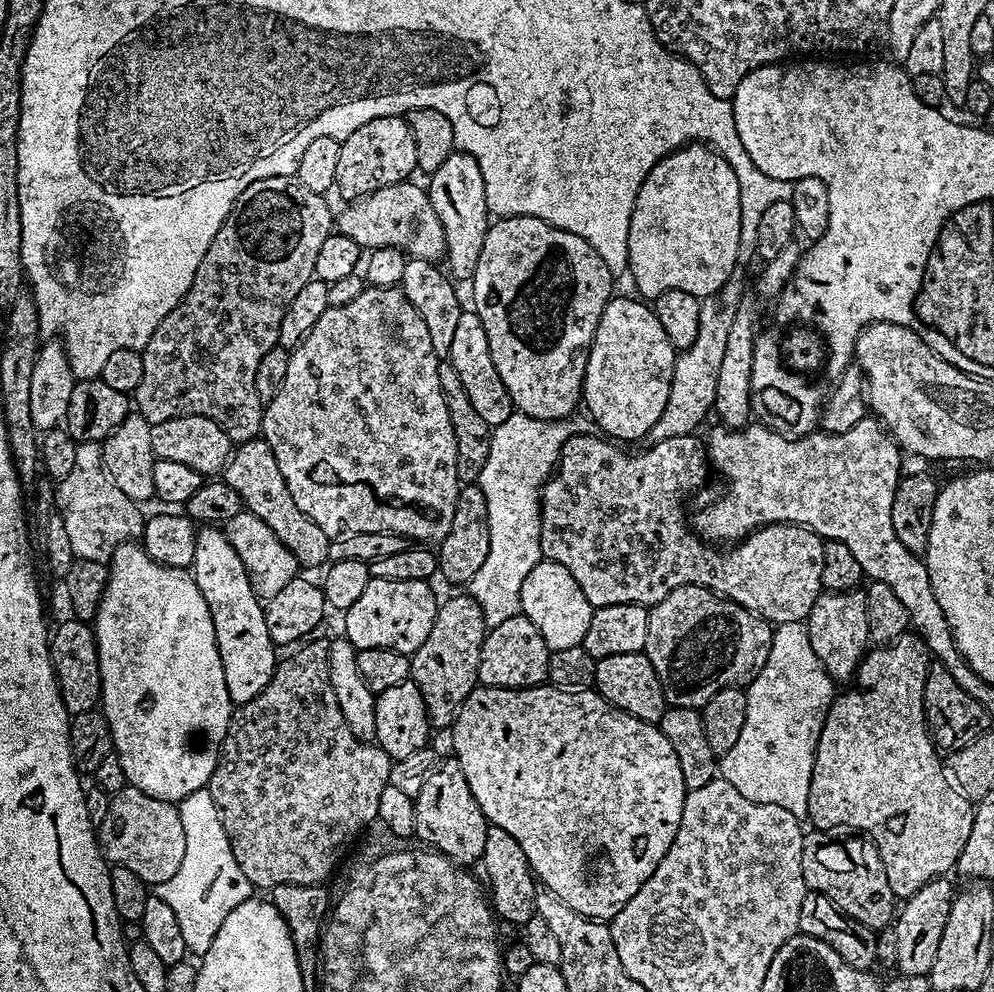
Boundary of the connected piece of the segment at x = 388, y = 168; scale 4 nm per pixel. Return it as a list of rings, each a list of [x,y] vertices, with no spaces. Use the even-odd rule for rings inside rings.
[[[404,116],[374,118],[340,141],[335,187],[338,192],[340,188],[345,201],[351,202],[369,196],[374,190],[382,190],[382,186],[403,184],[411,177],[408,175],[416,171],[414,134],[407,119]]]

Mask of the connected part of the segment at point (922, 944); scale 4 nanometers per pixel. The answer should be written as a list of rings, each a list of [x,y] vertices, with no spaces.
[[[941,878],[926,882],[922,890],[907,897],[899,905],[898,915],[894,920],[897,934],[897,962],[895,967],[902,976],[927,976],[934,966],[934,958],[938,954],[938,942],[942,938],[942,930],[946,930],[946,918],[950,914],[954,887],[951,879]]]

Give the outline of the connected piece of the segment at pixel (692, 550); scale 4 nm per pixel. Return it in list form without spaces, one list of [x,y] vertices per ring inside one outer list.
[[[585,434],[582,436],[571,436],[571,438],[564,443],[562,450],[560,451],[560,460],[556,464],[556,470],[549,476],[548,480],[544,483],[544,490],[540,493],[540,555],[545,560],[552,560],[554,563],[560,563],[566,569],[570,570],[570,574],[574,576],[575,581],[582,588],[586,598],[590,603],[597,608],[605,608],[606,606],[618,606],[619,604],[642,604],[645,606],[651,606],[662,602],[662,598],[666,598],[666,594],[670,594],[670,590],[674,590],[678,586],[686,586],[687,584],[697,584],[703,588],[709,588],[711,592],[717,592],[719,596],[724,596],[727,600],[732,600],[738,606],[742,606],[746,610],[750,610],[754,615],[760,616],[766,621],[771,622],[773,625],[785,624],[786,622],[804,622],[807,621],[810,610],[814,606],[816,599],[820,597],[822,591],[822,554],[824,553],[824,540],[817,532],[811,532],[808,528],[805,528],[802,524],[767,524],[764,528],[759,528],[756,532],[752,532],[746,539],[739,541],[735,546],[729,547],[727,550],[721,550],[719,547],[713,546],[700,539],[696,535],[695,531],[684,521],[684,499],[691,494],[695,488],[700,488],[704,484],[704,479],[707,478],[708,472],[710,473],[710,461],[705,445],[702,443],[701,437],[693,434],[691,436],[683,436],[682,438],[666,438],[666,442],[658,442],[657,444],[645,447],[645,452],[627,452],[627,447],[621,446],[619,443],[613,442],[611,439],[605,438],[600,434]]]

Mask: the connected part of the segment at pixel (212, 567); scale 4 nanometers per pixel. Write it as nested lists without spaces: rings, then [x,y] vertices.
[[[204,526],[197,531],[190,571],[196,578],[198,590],[202,590],[202,598],[206,598],[206,606],[214,622],[218,654],[226,674],[226,690],[233,705],[250,702],[250,698],[257,696],[268,685],[278,663],[277,645],[272,643],[266,630],[264,604],[250,586],[242,558],[238,558],[234,546],[230,546],[226,534],[219,527]]]

